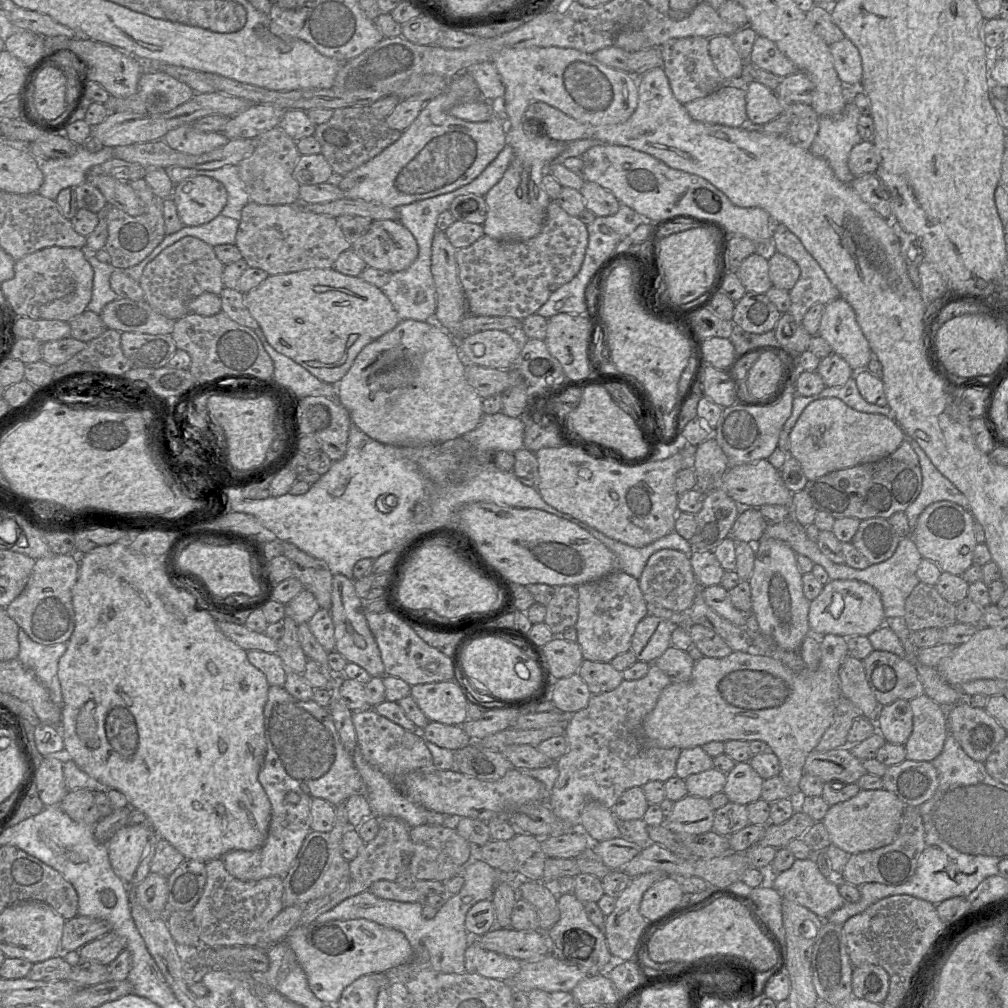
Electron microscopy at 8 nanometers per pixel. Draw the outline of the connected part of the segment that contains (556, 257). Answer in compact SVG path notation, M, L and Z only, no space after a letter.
M550 201L544 226L537 236L523 241L507 241L484 234L473 244L457 249L458 275L467 300L467 312L474 316L513 317L519 320L536 313L550 295L550 284L563 285L577 275L587 244L587 226L578 217L566 213L556 201Z

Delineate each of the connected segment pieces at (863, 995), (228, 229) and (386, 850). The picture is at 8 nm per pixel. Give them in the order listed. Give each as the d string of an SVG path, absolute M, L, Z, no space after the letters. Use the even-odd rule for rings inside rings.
M877 965L853 967L852 996L876 1004L882 1004L889 990L889 975Z
M219 214L216 218L201 226L184 226L178 232L166 235L163 241L143 261L133 267L125 269L124 272L136 282L140 282L145 267L152 260L164 249L187 236L197 237L212 247L221 244L235 244L239 223L239 221L233 218Z
M395 816L379 817L379 829L375 838L364 843L357 856L349 862L350 875L347 884L344 887L339 887L331 894L308 903L304 908L299 924L314 922L320 914L331 910L345 899L368 890L374 882L379 880L395 881L400 874L409 873L416 881L445 882L461 873L463 867L457 866L439 850L413 842L410 838L410 829L411 827L401 818Z

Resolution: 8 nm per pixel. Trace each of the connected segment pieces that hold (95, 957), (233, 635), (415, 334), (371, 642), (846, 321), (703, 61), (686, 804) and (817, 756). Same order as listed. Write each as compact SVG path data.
M110 931L106 935L85 944L78 952L81 962L109 965L123 950L123 939Z
M217 621L217 626L227 638L246 651L280 652L280 643L268 637L265 633L258 633L248 629L245 625L238 625L227 621Z
M412 319L400 321L396 327L389 332L367 344L357 355L352 366L339 381L337 385L339 403L344 406L350 414L351 421L366 435L374 440L384 444L393 446L423 446L429 444L439 444L448 440L461 437L464 434L474 430L480 423L484 413L482 408L482 397L469 384L465 376L466 363L472 363L487 368L509 369L515 368L521 352L521 339L517 335L513 335L502 330L487 330L477 332L475 334L465 336L457 341L440 327L434 321L417 321Z
M342 574L333 575L330 615L334 624L335 651L340 653L347 662L362 667L371 677L385 676L378 645L365 617L365 602L355 591L354 579L349 579Z
M839 297L824 306L818 335L854 372L866 368L871 358L871 349L852 307L844 299Z
M687 37L671 39L660 49L663 58L663 70L675 98L683 105L703 98L725 84L709 54L709 39L704 37Z
M688 794L674 802L664 825L676 834L705 834L713 830L714 813L709 800Z
M840 747L827 752L813 750L806 758L804 773L819 777L824 783L838 779L848 784L856 783L867 772L849 747Z

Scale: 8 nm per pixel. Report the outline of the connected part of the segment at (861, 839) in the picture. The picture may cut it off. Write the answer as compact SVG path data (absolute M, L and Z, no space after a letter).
M885 789L862 790L851 799L829 807L824 819L830 841L846 853L858 854L891 844L899 831L906 805Z

